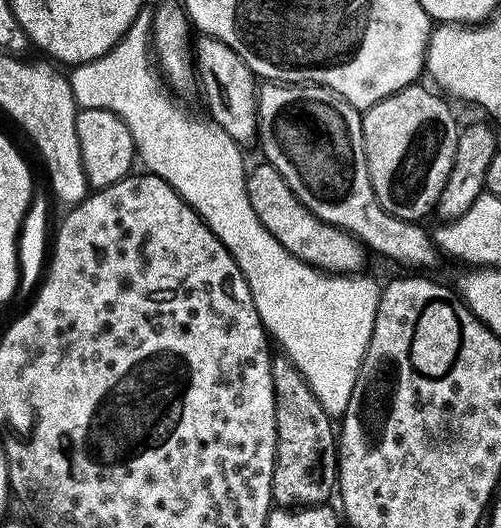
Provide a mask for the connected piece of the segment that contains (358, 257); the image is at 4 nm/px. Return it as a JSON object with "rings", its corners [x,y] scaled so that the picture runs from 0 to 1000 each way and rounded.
{"rings":[[[525,309],[497,322],[491,339],[495,377],[503,384],[503,400],[511,400],[525,430],[563,460],[583,485],[603,492],[625,508],[661,521],[715,521],[731,502],[735,473],[715,451],[689,441],[679,430],[647,422],[629,403],[615,400],[599,377],[567,347],[563,320],[557,314]]]}

